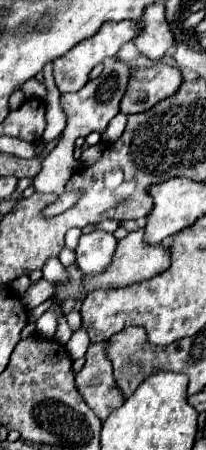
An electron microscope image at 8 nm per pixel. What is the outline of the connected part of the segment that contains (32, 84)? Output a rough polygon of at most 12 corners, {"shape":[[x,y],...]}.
{"shape":[[36,79],[24,83],[26,99],[46,99],[46,87]]}

